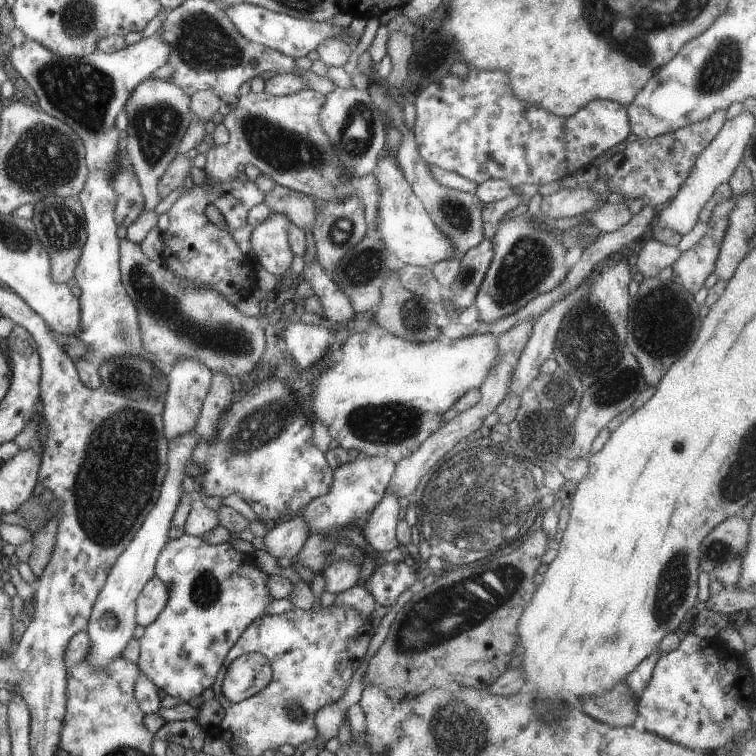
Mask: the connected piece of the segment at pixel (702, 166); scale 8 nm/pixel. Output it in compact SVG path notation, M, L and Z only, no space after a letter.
M742 110L734 117L725 120L713 141L703 150L701 156L695 160L693 170L687 180L681 186L677 195L669 202L667 208L663 208L651 224L652 228L669 228L679 235L686 234L697 222L701 206L711 199L715 188L727 183L731 174L735 173L737 164L744 157L744 149L747 140L751 136L751 130L755 124L755 114Z

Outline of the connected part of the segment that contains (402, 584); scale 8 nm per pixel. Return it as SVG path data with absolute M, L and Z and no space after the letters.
M408 560L386 562L367 576L364 588L369 590L369 594L373 594L377 606L390 608L399 594L409 589L418 577L414 564Z

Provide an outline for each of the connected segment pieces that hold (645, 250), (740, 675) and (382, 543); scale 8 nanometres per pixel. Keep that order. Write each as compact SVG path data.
M645 238L639 242L631 258L632 269L643 277L655 277L663 268L671 266L680 254L675 246L668 246L654 239Z
M689 632L679 639L679 646L675 650L661 654L645 690L637 699L636 712L643 717L645 731L669 740L673 744L701 752L710 752L724 745L729 746L744 741L752 727L747 708L753 703L750 669L745 664L744 656L731 650L717 636L713 639L701 640Z
M385 492L381 501L369 514L363 526L362 536L366 547L377 553L391 551L398 546L395 528L399 516L398 497L393 492Z

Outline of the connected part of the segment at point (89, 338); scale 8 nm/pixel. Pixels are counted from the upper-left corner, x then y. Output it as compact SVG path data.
M154 33L148 38L142 38L138 42L126 45L119 51L113 53L91 52L82 58L67 58L67 56L57 56L49 52L47 48L40 46L33 40L26 39L23 44L13 46L9 51L10 64L12 68L31 87L38 99L41 111L46 110L50 116L68 125L73 133L81 140L84 150L84 160L87 168L85 184L78 195L78 200L82 207L85 224L85 243L81 246L81 255L77 258L73 278L75 286L79 288L79 332L75 334L79 342L83 342L85 348L89 348L79 360L85 360L89 364L103 364L105 360L135 356L147 360L155 372L163 374L166 371L161 363L158 363L151 354L145 352L139 334L139 320L137 320L137 308L133 300L129 299L129 294L121 284L121 274L119 267L117 225L115 223L115 202L117 194L115 188L111 188L111 178L119 170L119 158L117 152L124 149L126 144L119 137L119 130L115 128L115 120L121 112L130 93L145 79L148 79L156 69L165 65L169 56L169 44L165 44L159 36Z

